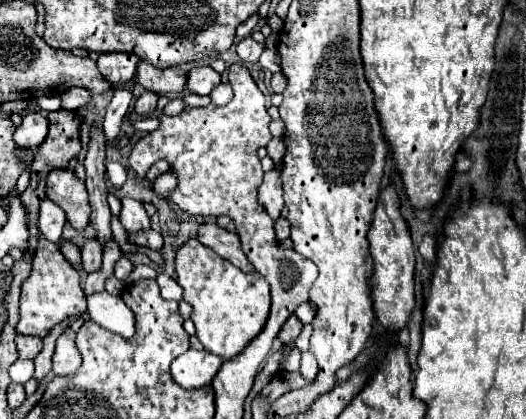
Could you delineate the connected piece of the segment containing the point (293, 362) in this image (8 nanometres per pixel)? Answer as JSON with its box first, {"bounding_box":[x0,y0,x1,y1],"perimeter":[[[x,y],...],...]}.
{"bounding_box":[282,347,302,371],"perimeter":[[[294,347],[290,351],[290,355],[286,357],[286,361],[282,363],[282,369],[286,369],[286,371],[298,371],[300,369],[300,357],[302,357],[302,353],[298,351],[298,347]]]}

